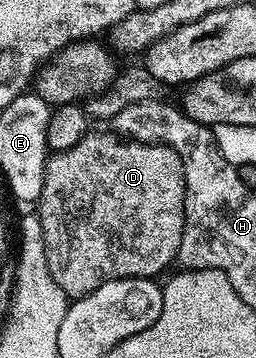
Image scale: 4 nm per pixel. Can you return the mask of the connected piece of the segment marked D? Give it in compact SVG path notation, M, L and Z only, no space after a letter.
M89 132L74 148L66 152L55 152L45 164L45 182L42 184L41 196L38 201L38 217L42 224L42 236L45 238L46 260L50 276L62 288L69 299L85 298L90 292L102 288L110 280L119 278L155 279L171 262L177 261L182 244L182 228L184 227L184 173L180 158L168 146L151 146L144 142L134 142L116 137L108 132L96 134Z

